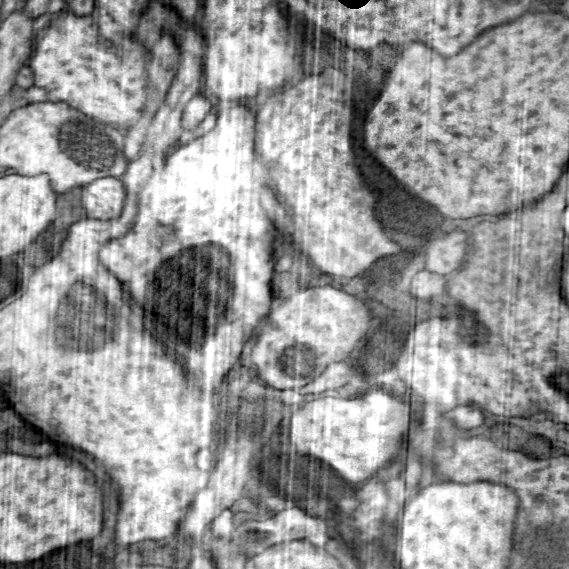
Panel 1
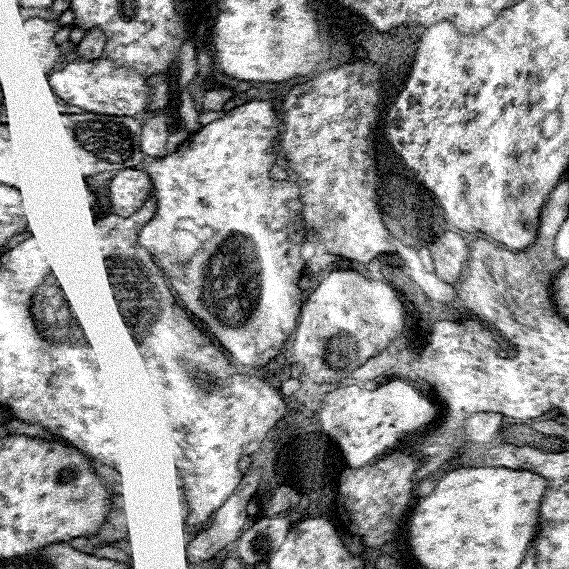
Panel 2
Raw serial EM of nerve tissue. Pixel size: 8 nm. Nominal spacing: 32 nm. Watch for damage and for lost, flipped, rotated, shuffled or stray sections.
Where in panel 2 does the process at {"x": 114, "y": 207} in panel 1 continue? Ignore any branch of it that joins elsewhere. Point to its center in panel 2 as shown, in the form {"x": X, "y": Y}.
{"x": 130, "y": 188}

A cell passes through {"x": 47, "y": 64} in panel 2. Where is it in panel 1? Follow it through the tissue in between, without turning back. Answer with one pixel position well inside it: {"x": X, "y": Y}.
{"x": 13, "y": 42}

